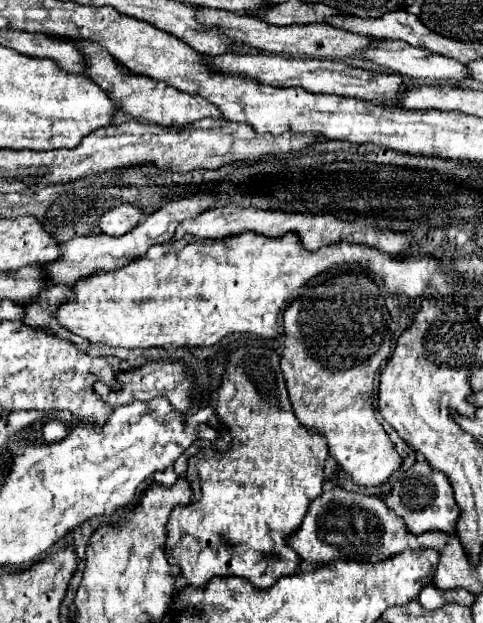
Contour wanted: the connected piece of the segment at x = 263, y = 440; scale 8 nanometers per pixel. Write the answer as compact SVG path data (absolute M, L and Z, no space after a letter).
M238 348L234 352L230 352L228 356L228 364L226 364L226 372L224 372L224 378L222 378L222 384L220 388L210 396L210 404L216 408L216 414L220 418L220 422L224 426L230 428L232 432L232 450L228 452L200 452L196 456L190 458L190 468L186 472L186 480L192 484L192 486L200 486L200 496L198 496L198 488L194 488L194 500L192 504L188 506L176 506L174 514L170 516L170 522L168 522L168 536L166 536L166 556L168 556L168 562L172 566L178 566L184 580L190 584L190 586L198 586L198 588L204 588L214 576L242 576L246 580L250 580L252 586L260 588L260 590L266 590L270 588L272 584L276 584L276 580L284 574L296 574L298 572L298 566L300 566L300 556L288 548L288 536L292 536L292 532L296 532L296 528L300 528L302 524L302 518L308 510L308 504L312 500L316 500L316 496L320 496L322 492L322 484L324 484L324 462L328 458L328 448L326 448L326 440L324 436L304 428L298 418L294 416L292 412L292 406L290 406L290 400L288 400L288 392L286 392L286 384L284 384L284 376L282 376L282 370L280 370L280 364L278 364L280 356L274 352L274 350L268 350L268 348Z

